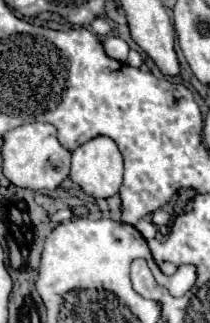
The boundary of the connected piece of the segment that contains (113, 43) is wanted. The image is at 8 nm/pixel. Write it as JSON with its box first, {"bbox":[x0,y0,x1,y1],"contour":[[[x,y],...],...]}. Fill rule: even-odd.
{"bbox":[103,35,129,63],"contour":[[[109,35],[103,39],[103,49],[109,57],[125,63],[127,61],[127,53],[129,53],[129,45],[121,39],[121,37],[115,37],[115,35]]]}

